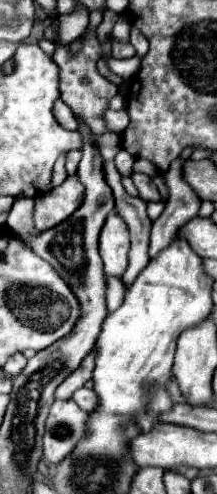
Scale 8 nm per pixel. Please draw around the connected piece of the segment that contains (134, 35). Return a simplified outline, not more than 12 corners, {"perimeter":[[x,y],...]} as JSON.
{"perimeter":[[133,25],[131,45],[137,49],[137,55],[145,55],[149,43],[145,35]]}

